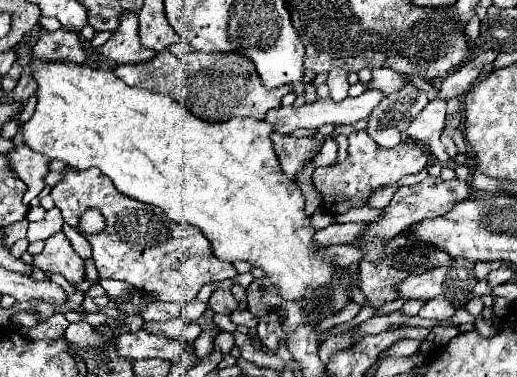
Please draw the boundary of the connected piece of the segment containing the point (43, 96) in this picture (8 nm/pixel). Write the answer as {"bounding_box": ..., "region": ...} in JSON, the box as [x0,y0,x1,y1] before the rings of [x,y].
{"bounding_box":[16,42,336,302],"region":[[[22,42],[22,44],[16,46],[16,64],[22,66],[22,68],[30,68],[32,78],[38,86],[36,88],[38,90],[36,110],[34,110],[32,118],[28,122],[24,122],[22,128],[20,128],[28,148],[38,150],[40,154],[44,154],[48,158],[58,158],[58,160],[62,160],[70,166],[76,166],[78,170],[86,170],[86,168],[92,168],[92,166],[100,168],[100,172],[114,182],[118,192],[128,194],[130,198],[136,198],[140,202],[148,202],[148,204],[154,204],[154,206],[162,208],[176,222],[198,226],[204,232],[204,236],[212,242],[212,250],[214,250],[216,258],[220,258],[224,262],[244,260],[244,262],[250,262],[252,266],[260,266],[264,270],[264,274],[270,276],[272,284],[280,288],[280,294],[286,300],[304,302],[310,288],[320,288],[320,286],[326,286],[328,282],[332,282],[336,266],[328,258],[316,256],[318,248],[314,244],[314,230],[310,228],[308,216],[302,210],[304,208],[304,196],[300,194],[296,182],[292,178],[288,178],[282,172],[280,164],[278,164],[278,158],[276,158],[276,154],[272,150],[272,142],[270,142],[272,126],[268,126],[268,122],[252,120],[252,118],[230,118],[226,122],[200,120],[194,114],[190,114],[186,108],[182,108],[182,104],[176,102],[174,98],[164,96],[164,94],[156,94],[156,92],[150,92],[150,90],[144,90],[144,88],[132,88],[126,82],[122,82],[112,70],[100,70],[100,68],[94,70],[90,66],[80,66],[80,64],[74,64],[74,62],[44,62],[44,60],[38,60],[38,58],[32,56],[32,46],[28,42]]]}

